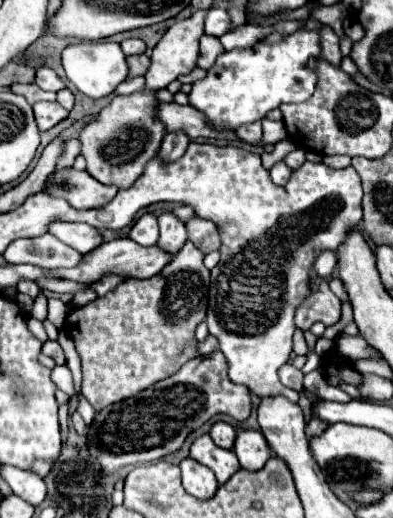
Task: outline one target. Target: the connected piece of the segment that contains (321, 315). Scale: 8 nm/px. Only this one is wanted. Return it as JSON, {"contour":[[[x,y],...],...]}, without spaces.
{"contour":[[[326,279],[320,281],[316,293],[310,293],[306,301],[302,301],[294,319],[296,327],[302,331],[310,329],[316,321],[322,321],[326,327],[340,321],[340,299],[330,291]]]}

